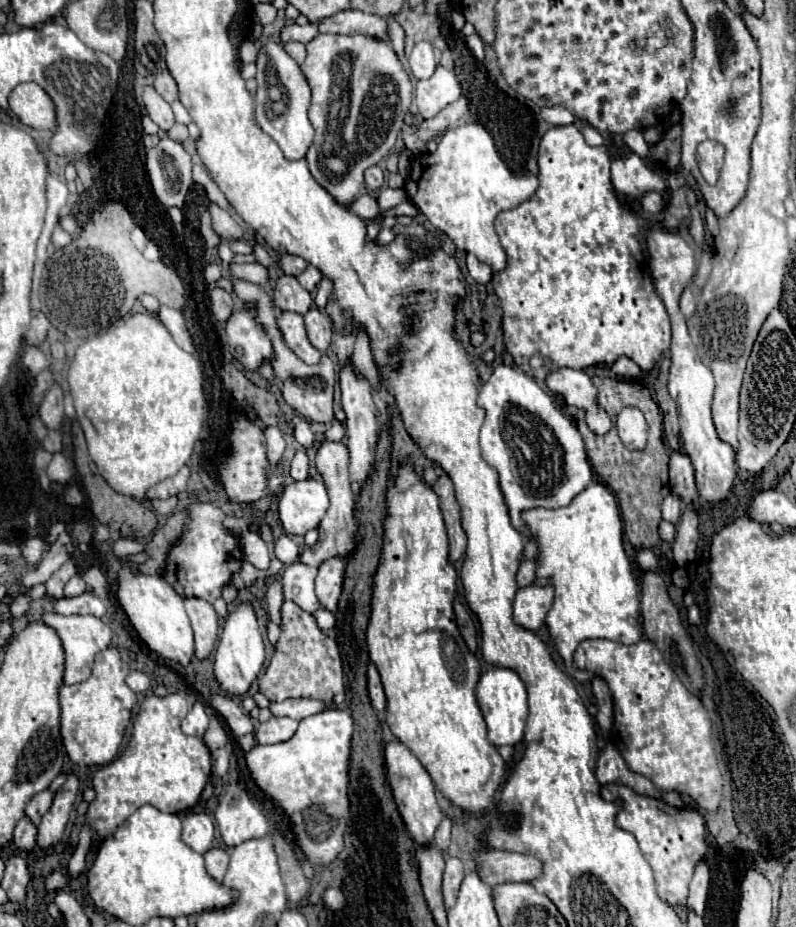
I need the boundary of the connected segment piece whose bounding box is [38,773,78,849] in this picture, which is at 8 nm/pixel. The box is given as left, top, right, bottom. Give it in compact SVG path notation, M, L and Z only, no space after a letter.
M66 773L66 783L54 793L52 807L48 809L48 813L42 817L38 825L38 845L40 847L48 849L60 841L66 829L76 793L78 793L78 779L74 773Z

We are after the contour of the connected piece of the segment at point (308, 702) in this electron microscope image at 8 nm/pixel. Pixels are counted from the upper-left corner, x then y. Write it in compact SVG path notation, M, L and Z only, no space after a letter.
M308 697L306 699L286 699L282 703L272 703L270 705L272 715L276 715L276 717L286 715L286 717L292 717L296 721L300 721L304 717L310 717L314 713L320 713L324 709L326 709L324 701L320 701L320 699L308 699Z

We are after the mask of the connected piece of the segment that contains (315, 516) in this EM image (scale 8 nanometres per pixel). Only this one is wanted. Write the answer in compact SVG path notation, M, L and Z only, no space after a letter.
M306 479L294 481L284 487L278 513L286 533L304 535L316 529L328 509L328 493L324 483Z

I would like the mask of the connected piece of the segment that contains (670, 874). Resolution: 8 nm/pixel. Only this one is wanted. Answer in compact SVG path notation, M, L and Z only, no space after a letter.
M604 785L602 797L606 801L622 801L622 811L616 815L616 825L630 831L646 861L654 871L654 881L659 897L670 905L686 905L688 883L694 875L694 865L706 855L706 825L698 811L656 811L656 799L638 795L624 785Z

